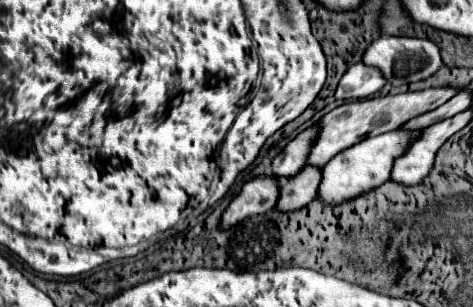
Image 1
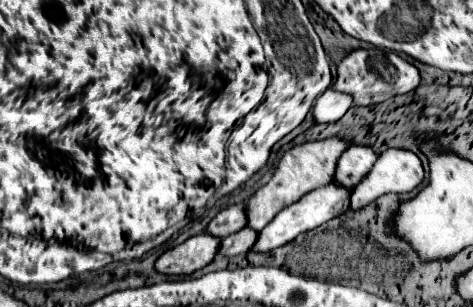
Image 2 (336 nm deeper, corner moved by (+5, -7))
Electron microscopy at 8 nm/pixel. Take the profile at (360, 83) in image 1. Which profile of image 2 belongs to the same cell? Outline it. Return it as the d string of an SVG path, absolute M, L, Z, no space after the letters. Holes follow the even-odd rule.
M330 88L316 100L312 114L316 124L330 124L340 120L348 108L352 106L352 96L342 94L342 92L332 92Z

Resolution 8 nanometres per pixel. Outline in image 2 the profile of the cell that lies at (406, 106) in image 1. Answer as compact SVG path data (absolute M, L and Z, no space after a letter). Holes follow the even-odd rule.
M316 140L316 142L306 142L300 146L290 148L278 162L278 168L268 184L258 188L246 202L244 202L244 212L246 212L246 228L252 228L260 232L282 208L298 202L304 194L322 188L332 182L332 172L336 170L336 162L340 154L348 148L344 140Z

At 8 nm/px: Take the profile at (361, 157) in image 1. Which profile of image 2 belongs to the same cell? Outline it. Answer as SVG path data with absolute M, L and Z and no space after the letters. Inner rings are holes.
M332 182L326 184L324 188L318 188L316 192L310 192L308 196L304 196L304 200L298 200L296 204L290 204L266 228L262 228L258 232L258 238L256 238L254 246L250 248L250 252L270 252L274 248L280 248L280 246L292 242L298 234L314 230L320 224L344 214L348 210L348 196L350 196L348 188L340 188L340 186L332 184Z

